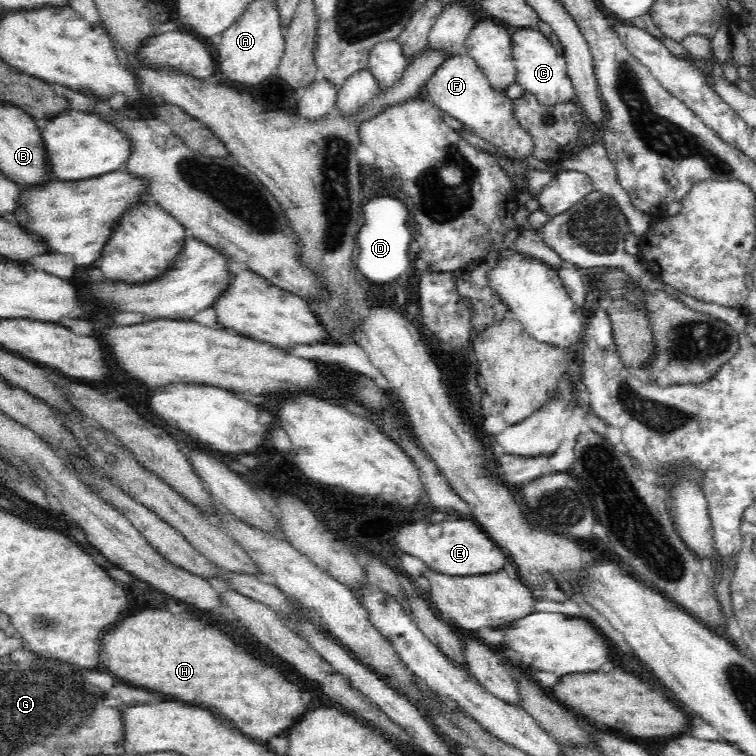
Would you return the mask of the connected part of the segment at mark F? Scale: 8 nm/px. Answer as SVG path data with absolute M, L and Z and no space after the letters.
M455 53L444 59L438 70L427 80L428 100L432 101L442 112L456 118L468 128L474 136L492 142L502 148L507 158L518 161L532 155L534 139L518 124L514 116L513 100L505 92L492 89L485 74L473 58L465 53Z

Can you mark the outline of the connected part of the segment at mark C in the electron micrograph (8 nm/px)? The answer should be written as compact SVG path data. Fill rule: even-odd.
M528 27L511 30L512 59L517 70L517 82L540 104L564 104L576 101L573 80L569 77L567 62L556 40L547 38L540 30Z

